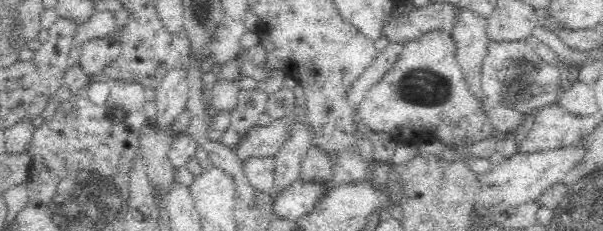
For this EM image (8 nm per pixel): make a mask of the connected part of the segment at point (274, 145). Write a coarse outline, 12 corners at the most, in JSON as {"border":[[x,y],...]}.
{"border":[[305,101],[267,126],[252,126],[233,145],[242,164],[250,157],[273,157],[291,122],[308,122]]}

